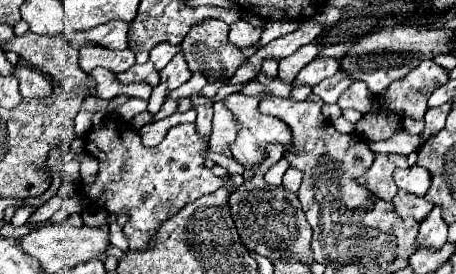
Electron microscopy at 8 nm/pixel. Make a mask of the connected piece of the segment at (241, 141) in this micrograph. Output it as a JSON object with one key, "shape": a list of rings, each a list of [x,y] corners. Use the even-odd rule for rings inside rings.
{"shape":[[[237,93],[237,95],[231,95],[227,97],[225,101],[225,107],[239,119],[241,123],[241,129],[237,133],[237,139],[229,145],[235,161],[239,161],[241,165],[245,165],[247,169],[251,169],[255,163],[263,161],[265,157],[265,145],[267,143],[273,143],[273,141],[279,141],[283,143],[283,147],[287,147],[291,143],[291,129],[287,129],[287,125],[283,125],[283,121],[279,121],[277,117],[269,117],[269,115],[261,115],[259,113],[259,99],[257,97],[247,97],[243,93]]]}

